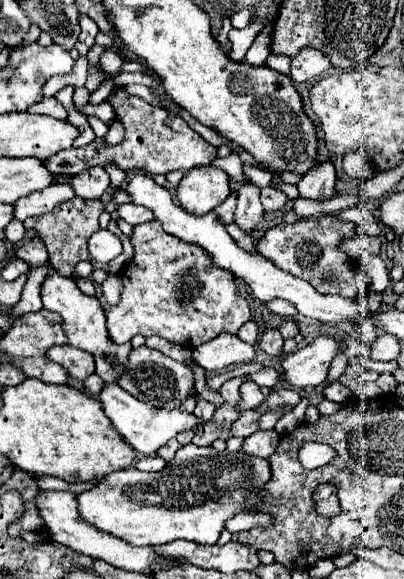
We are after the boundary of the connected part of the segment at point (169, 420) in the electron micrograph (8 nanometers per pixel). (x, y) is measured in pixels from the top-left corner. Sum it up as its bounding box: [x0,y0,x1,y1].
[99,383,203,455]

